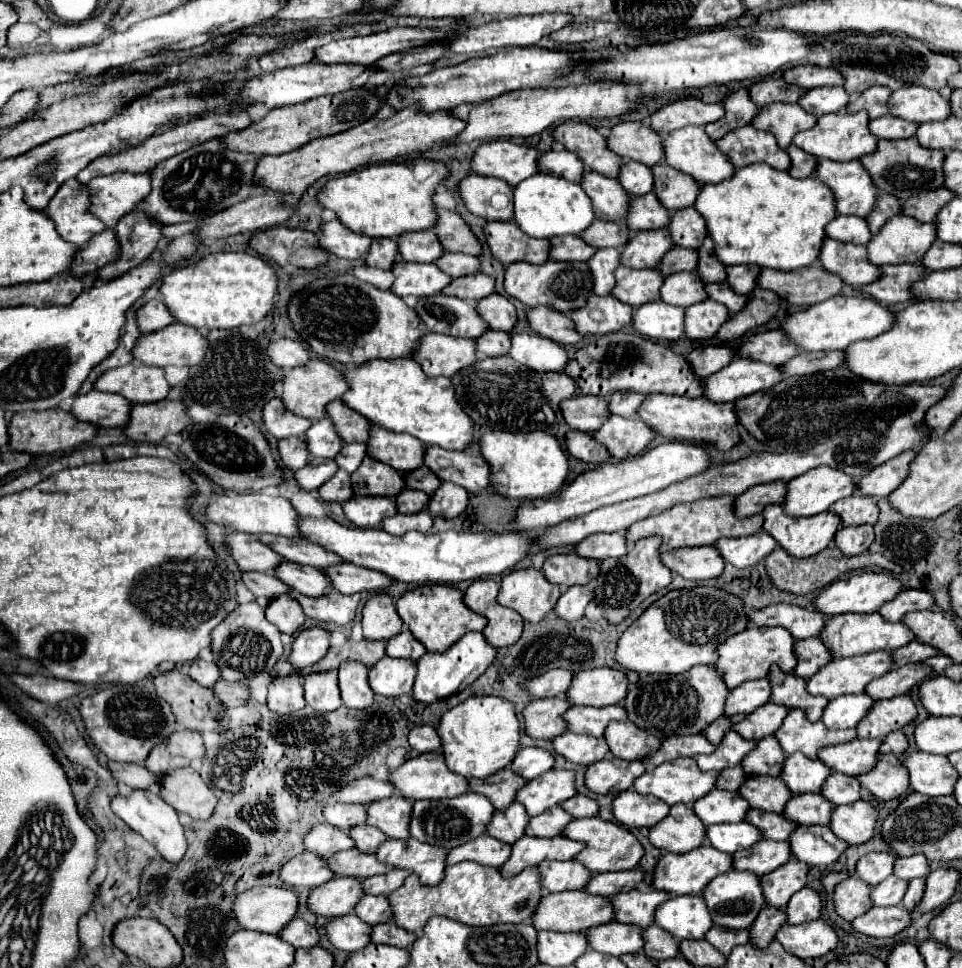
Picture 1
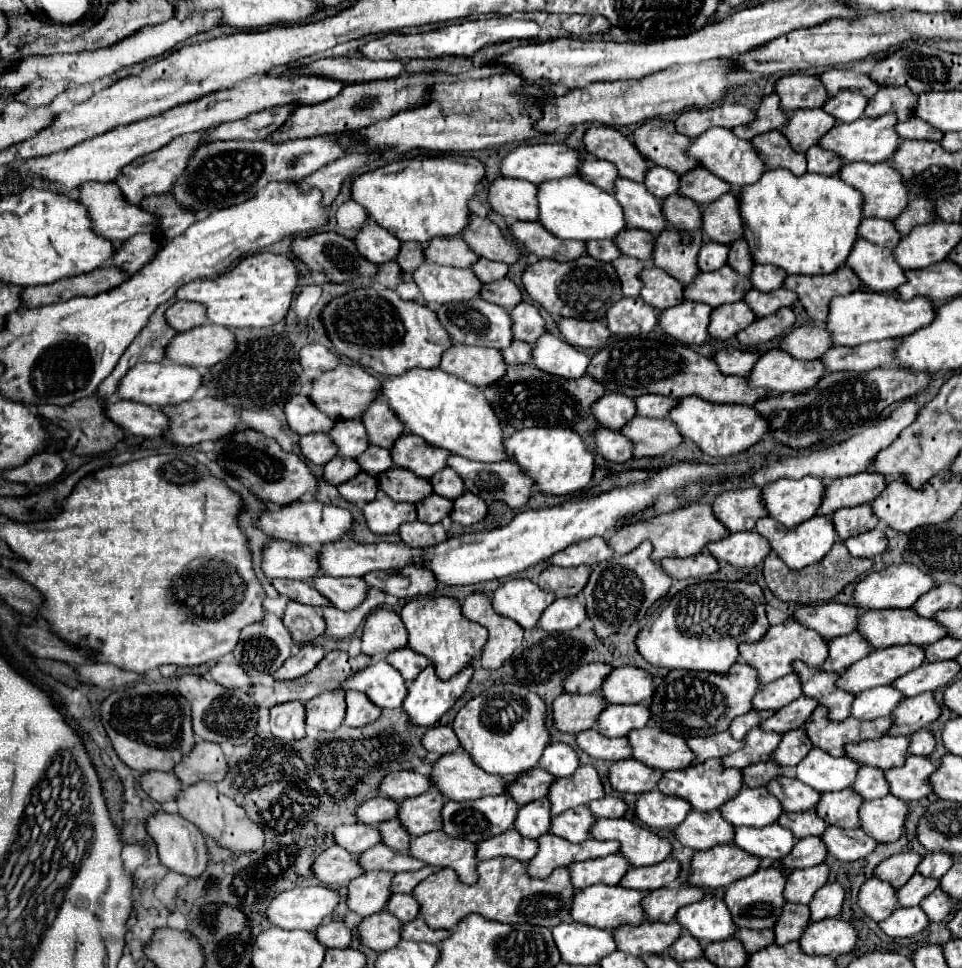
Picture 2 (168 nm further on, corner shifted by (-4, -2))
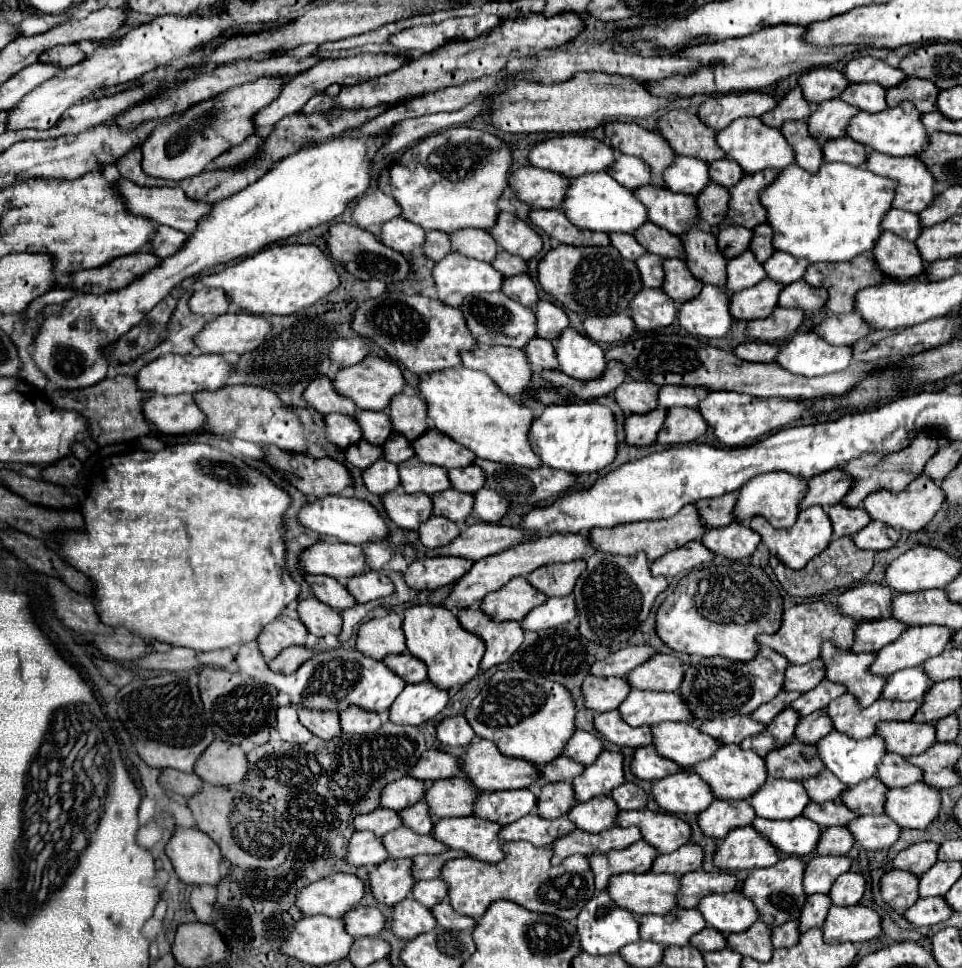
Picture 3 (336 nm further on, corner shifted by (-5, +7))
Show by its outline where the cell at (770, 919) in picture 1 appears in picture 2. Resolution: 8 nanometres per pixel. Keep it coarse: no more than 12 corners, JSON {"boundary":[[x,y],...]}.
{"boundary":[[787,902],[775,924],[775,944],[799,940],[809,906]]}

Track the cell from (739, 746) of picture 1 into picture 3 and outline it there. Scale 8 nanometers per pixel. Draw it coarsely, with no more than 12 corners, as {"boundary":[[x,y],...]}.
{"boundary":[[784,709],[766,725],[778,747],[794,739],[798,713]]}

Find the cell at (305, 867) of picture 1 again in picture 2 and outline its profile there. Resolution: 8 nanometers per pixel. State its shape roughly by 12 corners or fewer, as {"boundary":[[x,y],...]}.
{"boundary":[[335,844],[317,858],[313,874],[343,886],[363,872],[357,856]]}

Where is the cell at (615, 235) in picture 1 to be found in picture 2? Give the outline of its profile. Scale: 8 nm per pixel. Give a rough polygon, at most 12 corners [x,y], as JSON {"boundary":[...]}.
{"boundary":[[623,230],[615,244],[625,256],[651,260],[655,236]]}

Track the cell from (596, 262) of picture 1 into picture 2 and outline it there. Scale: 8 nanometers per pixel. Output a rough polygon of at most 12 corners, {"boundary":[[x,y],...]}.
{"boundary":[[631,256],[613,262],[625,296],[639,296],[643,262]]}

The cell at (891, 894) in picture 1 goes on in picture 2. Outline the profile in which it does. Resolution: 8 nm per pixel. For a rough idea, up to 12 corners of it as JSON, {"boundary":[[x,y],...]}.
{"boundary":[[915,874],[899,892],[901,906],[919,906],[939,880]]}

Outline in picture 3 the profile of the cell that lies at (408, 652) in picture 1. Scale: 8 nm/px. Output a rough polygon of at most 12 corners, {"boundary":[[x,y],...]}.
{"boundary":[[410,653],[388,655],[384,663],[406,683],[426,679],[426,665]]}

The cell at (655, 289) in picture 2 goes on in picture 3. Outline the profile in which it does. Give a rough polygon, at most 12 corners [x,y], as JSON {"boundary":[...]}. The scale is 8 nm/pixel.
{"boundary":[[664,259],[662,291],[678,305],[694,299],[704,283],[682,259]]}

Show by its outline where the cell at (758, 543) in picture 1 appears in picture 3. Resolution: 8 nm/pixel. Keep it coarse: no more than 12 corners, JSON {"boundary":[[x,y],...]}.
{"boundary":[[746,523],[708,529],[702,543],[716,555],[742,559],[760,537]]}

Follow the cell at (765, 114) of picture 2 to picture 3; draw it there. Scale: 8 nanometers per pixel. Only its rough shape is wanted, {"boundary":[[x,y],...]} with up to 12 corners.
{"boundary":[[800,89],[788,91],[772,111],[760,115],[768,127],[806,119],[812,107]]}

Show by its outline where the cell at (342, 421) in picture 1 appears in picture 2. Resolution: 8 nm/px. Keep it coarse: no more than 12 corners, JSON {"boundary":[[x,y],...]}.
{"boundary":[[375,400],[363,414],[369,442],[393,448],[405,434],[399,418]]}

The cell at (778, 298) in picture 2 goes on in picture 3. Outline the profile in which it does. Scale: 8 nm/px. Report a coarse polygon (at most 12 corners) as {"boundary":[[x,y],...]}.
{"boundary":[[804,279],[786,285],[780,307],[816,311],[826,301],[826,289]]}

